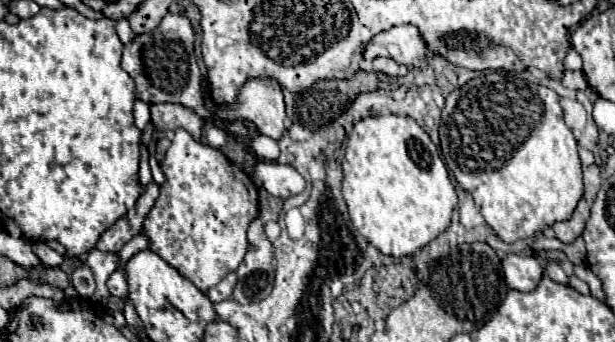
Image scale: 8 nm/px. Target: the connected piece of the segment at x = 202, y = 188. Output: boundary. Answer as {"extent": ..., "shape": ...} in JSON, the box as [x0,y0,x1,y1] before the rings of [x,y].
{"extent":[143,131,259,293],"shape":[[[175,131],[161,169],[167,177],[167,183],[161,185],[161,195],[149,211],[143,223],[143,231],[151,239],[151,251],[163,257],[169,265],[179,267],[179,273],[183,273],[183,277],[187,277],[197,289],[205,293],[207,289],[217,285],[227,273],[235,271],[247,253],[249,243],[245,233],[249,223],[259,215],[257,187],[247,175],[245,179],[239,179],[233,173],[231,161],[219,149],[197,143],[187,131]]]}

